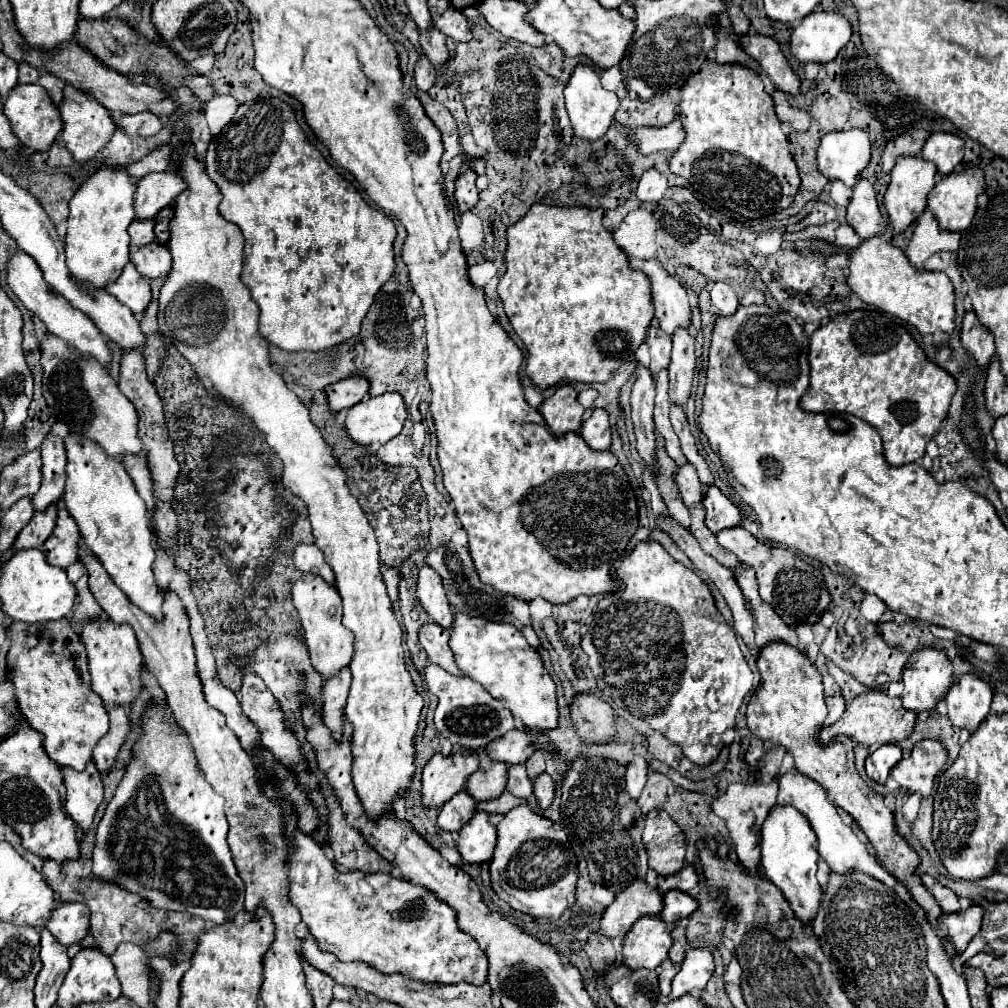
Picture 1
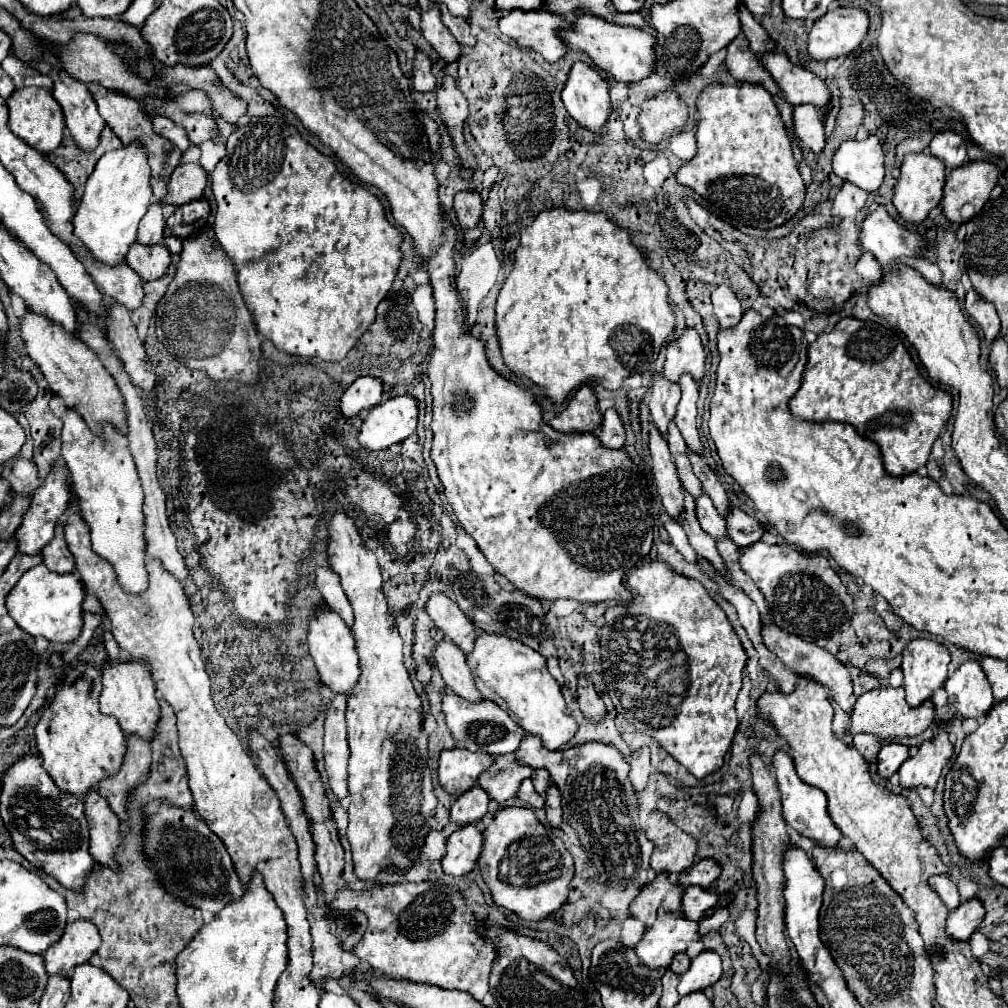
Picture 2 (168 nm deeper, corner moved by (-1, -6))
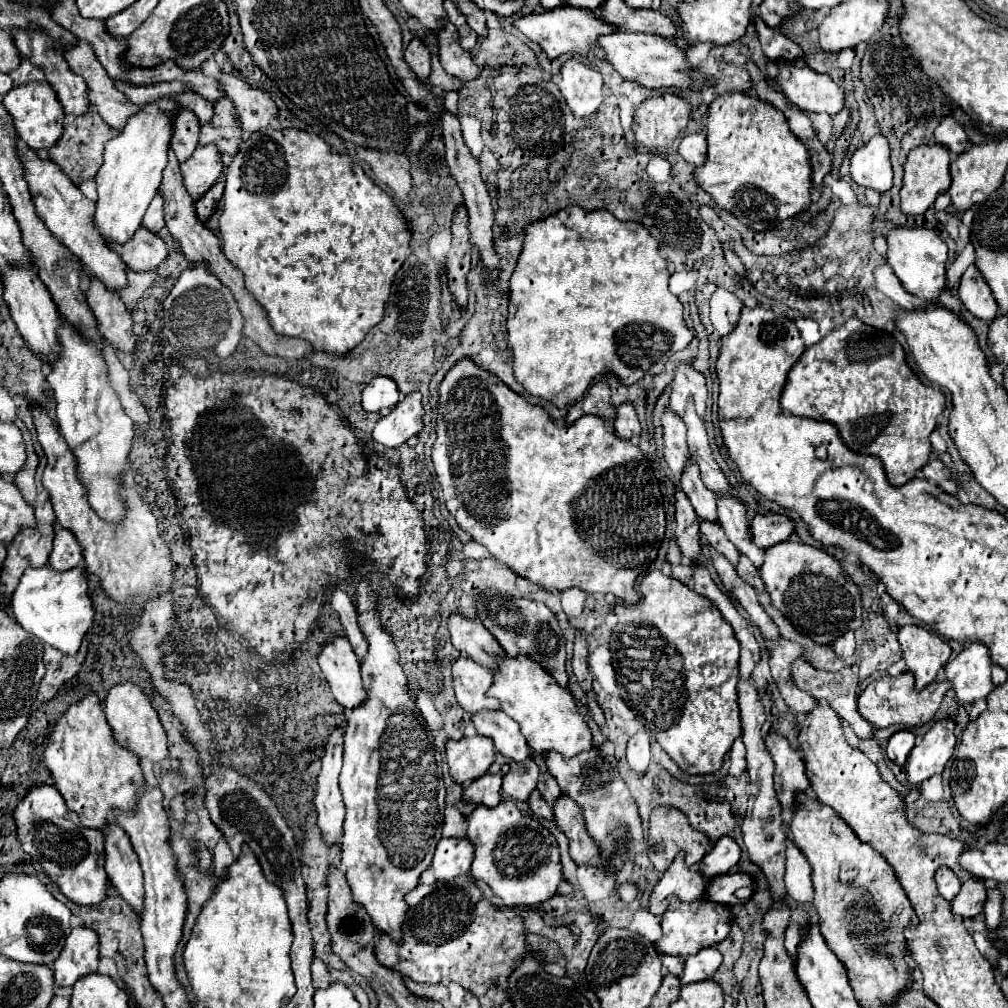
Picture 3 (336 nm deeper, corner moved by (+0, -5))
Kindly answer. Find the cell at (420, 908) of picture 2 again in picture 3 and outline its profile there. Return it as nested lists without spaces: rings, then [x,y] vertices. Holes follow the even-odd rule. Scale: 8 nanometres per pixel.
[[[455,877],[447,883],[433,883],[433,885],[419,885],[411,893],[407,893],[409,913],[407,921],[403,923],[403,945],[397,945],[387,935],[381,935],[381,941],[375,949],[377,959],[381,965],[399,971],[403,977],[409,977],[417,983],[443,983],[453,981],[471,991],[473,995],[481,997],[493,985],[505,985],[509,975],[517,969],[527,953],[525,941],[525,927],[523,917],[517,909],[495,907],[491,901],[485,901],[481,891],[469,883],[467,891],[467,877]]]

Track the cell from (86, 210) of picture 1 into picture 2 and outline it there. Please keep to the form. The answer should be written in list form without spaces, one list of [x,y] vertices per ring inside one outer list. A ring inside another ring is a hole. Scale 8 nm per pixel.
[[[136,144],[124,146],[122,150],[110,150],[98,160],[94,172],[86,180],[84,196],[72,220],[74,236],[82,240],[82,244],[88,248],[94,260],[116,266],[126,260],[126,252],[134,242],[142,246],[152,246],[162,242],[166,218],[162,206],[152,202],[152,190],[148,182],[150,182],[150,168],[146,164],[146,150]]]

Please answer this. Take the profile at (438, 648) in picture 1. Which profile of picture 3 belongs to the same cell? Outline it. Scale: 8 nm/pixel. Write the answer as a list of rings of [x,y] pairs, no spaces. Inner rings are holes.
[[[459,657],[453,661],[453,685],[457,703],[471,715],[479,713],[481,709],[501,709],[501,703],[487,695],[489,687],[493,685],[493,671],[489,667],[477,665],[473,659]]]

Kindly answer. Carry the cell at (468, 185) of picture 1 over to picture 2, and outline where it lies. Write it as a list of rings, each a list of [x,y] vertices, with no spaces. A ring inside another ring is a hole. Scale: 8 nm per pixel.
[[[462,190],[454,196],[454,212],[458,216],[466,246],[462,252],[468,250],[472,242],[476,242],[482,234],[482,198],[476,190]]]

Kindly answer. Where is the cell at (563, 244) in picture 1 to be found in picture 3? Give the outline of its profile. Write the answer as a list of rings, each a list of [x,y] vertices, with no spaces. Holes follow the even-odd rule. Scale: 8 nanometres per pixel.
[[[577,205],[567,207],[547,219],[535,221],[533,225],[529,225],[525,229],[525,237],[523,241],[523,251],[519,257],[519,263],[513,271],[511,277],[511,297],[509,297],[509,315],[507,315],[507,331],[509,331],[509,345],[513,349],[513,369],[515,369],[515,377],[517,381],[535,397],[547,399],[557,407],[567,407],[569,403],[577,401],[577,397],[581,397],[587,387],[591,385],[591,381],[597,375],[603,373],[615,373],[619,377],[621,383],[625,385],[633,385],[635,381],[643,379],[645,373],[653,373],[659,375],[665,367],[665,363],[669,361],[669,357],[681,349],[685,349],[691,341],[693,341],[693,333],[689,331],[689,327],[685,325],[683,319],[683,305],[679,303],[679,299],[667,289],[667,281],[669,281],[669,271],[667,271],[667,261],[659,255],[659,243],[655,241],[655,237],[641,227],[635,221],[619,221],[615,219],[609,211],[599,209],[599,211],[585,211]]]

